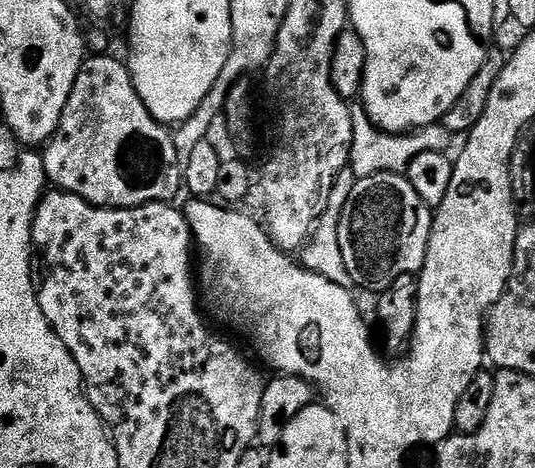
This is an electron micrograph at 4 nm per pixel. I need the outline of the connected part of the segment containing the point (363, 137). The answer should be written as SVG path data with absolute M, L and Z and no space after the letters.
M360 103L350 104L351 111L351 151L348 168L352 169L354 178L360 179L379 175L380 173L404 174L415 155L423 155L423 151L445 153L448 150L451 134L445 130L444 124L428 125L408 133L386 133L378 129L365 114L365 106Z

